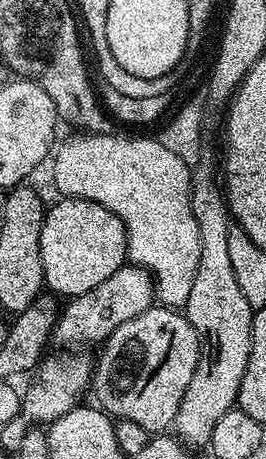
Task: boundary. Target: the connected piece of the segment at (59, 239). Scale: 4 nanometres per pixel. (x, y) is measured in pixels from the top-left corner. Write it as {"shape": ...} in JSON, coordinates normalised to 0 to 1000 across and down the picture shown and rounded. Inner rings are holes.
{"shape":[[[248,429],[218,436],[173,453],[162,471],[162,497],[154,499],[154,577],[162,580],[162,614],[180,636],[222,647],[278,647],[316,643],[380,612],[425,603],[447,582],[481,571],[477,553],[477,501],[447,473],[395,447],[331,434],[259,434]]]}

